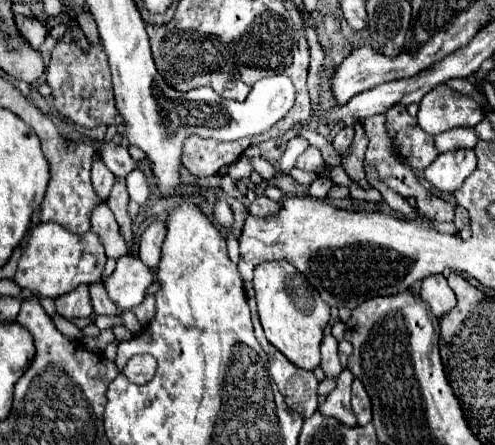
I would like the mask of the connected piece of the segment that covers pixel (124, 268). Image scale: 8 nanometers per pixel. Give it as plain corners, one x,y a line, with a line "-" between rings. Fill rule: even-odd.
124,254
104,284
112,302
122,310
130,310
144,300
146,290
154,280
154,272
140,258

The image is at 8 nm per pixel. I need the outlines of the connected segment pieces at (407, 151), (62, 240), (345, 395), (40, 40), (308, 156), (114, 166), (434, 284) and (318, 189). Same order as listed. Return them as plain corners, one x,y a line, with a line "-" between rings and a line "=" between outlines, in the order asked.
388,110
386,130
412,170
424,170
432,158
438,156
434,136
420,130
416,118
412,118
408,110
=
38,224
32,228
28,244
22,248
22,258
18,262
18,270
14,274
14,282
30,290
32,294
40,294
46,298
58,298
72,292
78,284
92,284
102,278
102,270
106,264
104,246
96,234
72,234
64,230
60,224
=
342,370
338,376
336,388
326,396
326,400
320,404
320,412
324,412
326,418
336,418
338,422
344,422
344,426
358,426
356,416
352,414
350,406
350,386
352,386
352,372
=
18,14
16,16
16,26
18,30
22,32
22,36
34,46
34,48
40,48
48,36
48,28
46,28
46,22
40,20
38,16
22,16
=
309,146
296,161
296,167
306,172
315,172
316,168
324,164
321,152
314,146
=
104,142
100,146
100,152
102,152
102,160
104,164
110,168
110,172
114,176
120,176
120,178
126,178
132,170
138,168
138,160
134,160
128,152
128,146
122,146
122,144
114,144
114,142
=
436,274
436,276
422,280
420,298
424,302
428,302
432,314
436,318
444,318
444,314
448,314
456,306
456,296
442,274
=
317,178
309,188
309,195
314,198
324,198
327,196
329,190
332,188
334,183
332,180
327,178

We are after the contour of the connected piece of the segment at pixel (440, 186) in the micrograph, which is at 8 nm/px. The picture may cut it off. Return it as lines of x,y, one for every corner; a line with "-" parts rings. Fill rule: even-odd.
452,150
440,154
426,170
424,178
436,188
440,194
454,194
464,180
476,170
474,150

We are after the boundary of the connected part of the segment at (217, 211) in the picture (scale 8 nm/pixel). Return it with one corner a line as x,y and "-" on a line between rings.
218,200
216,202
216,206
214,206
214,220
220,224
220,226
224,226
224,228
230,228
232,226
232,210
230,210
230,206
224,202
224,200

